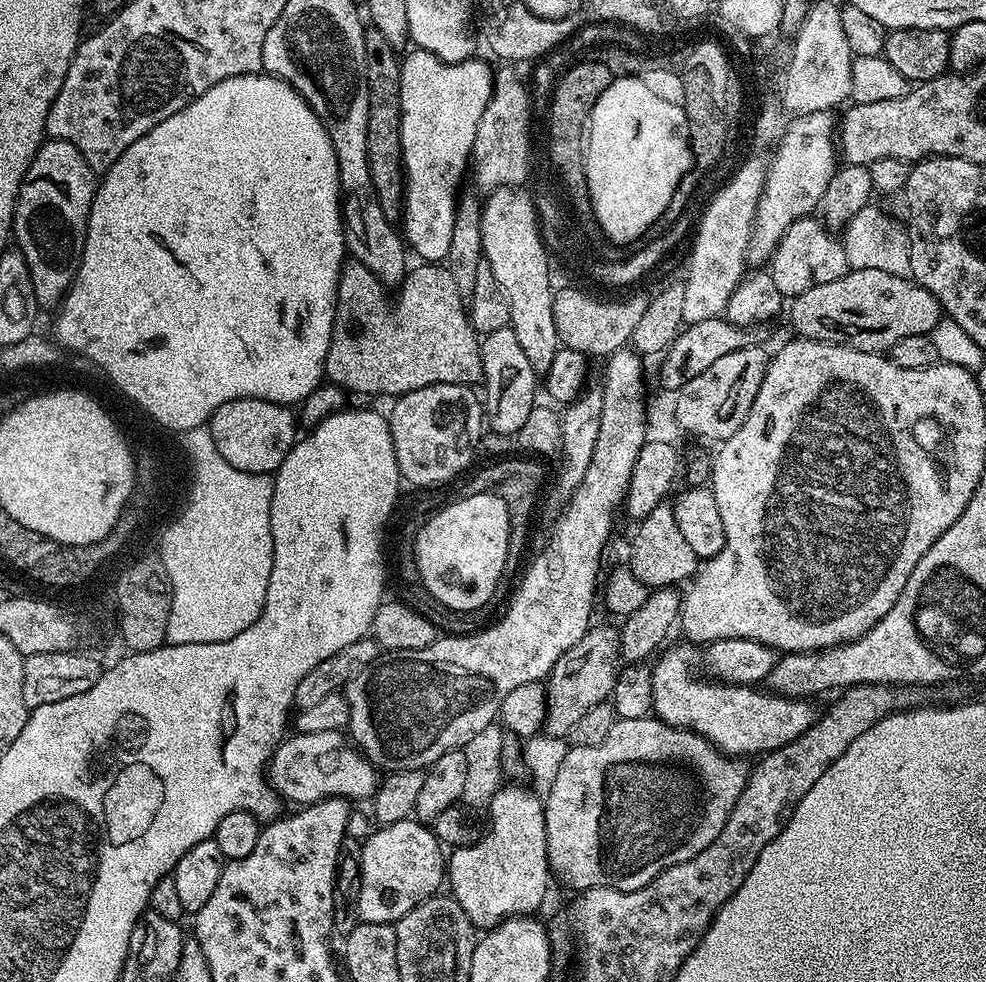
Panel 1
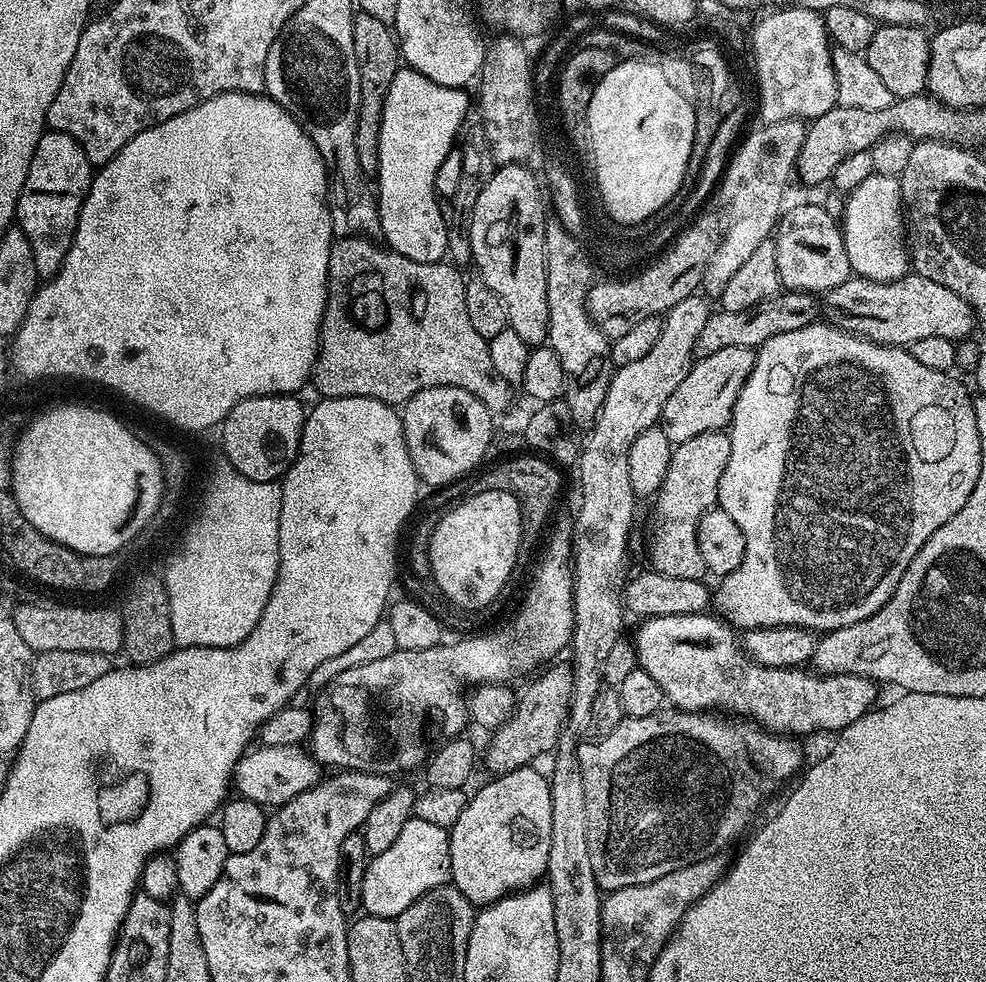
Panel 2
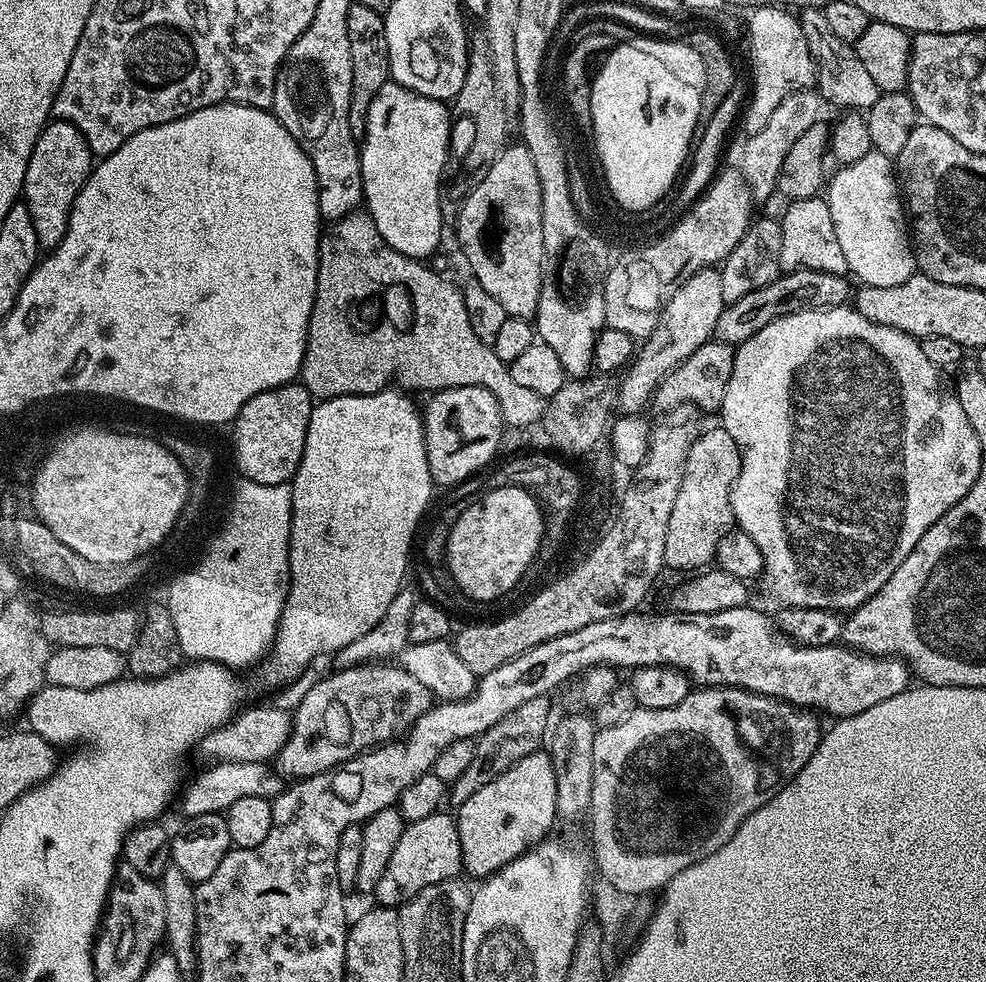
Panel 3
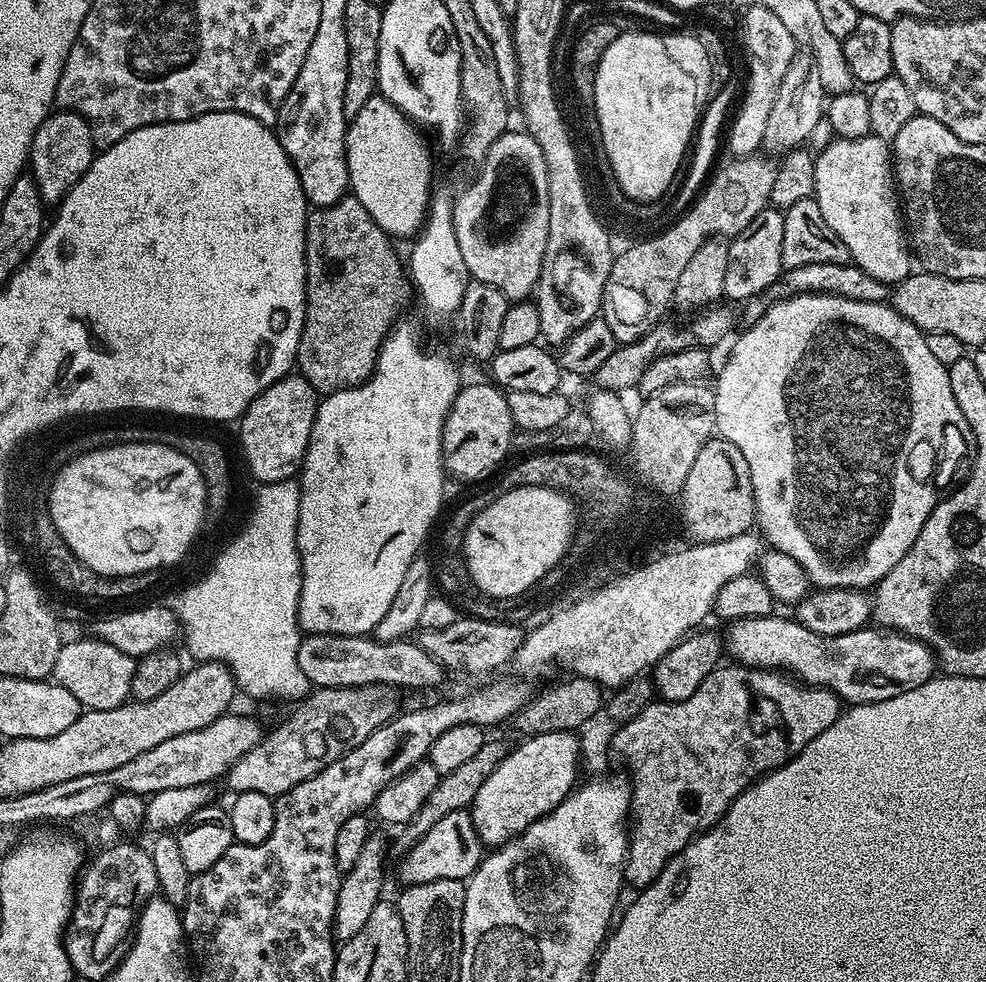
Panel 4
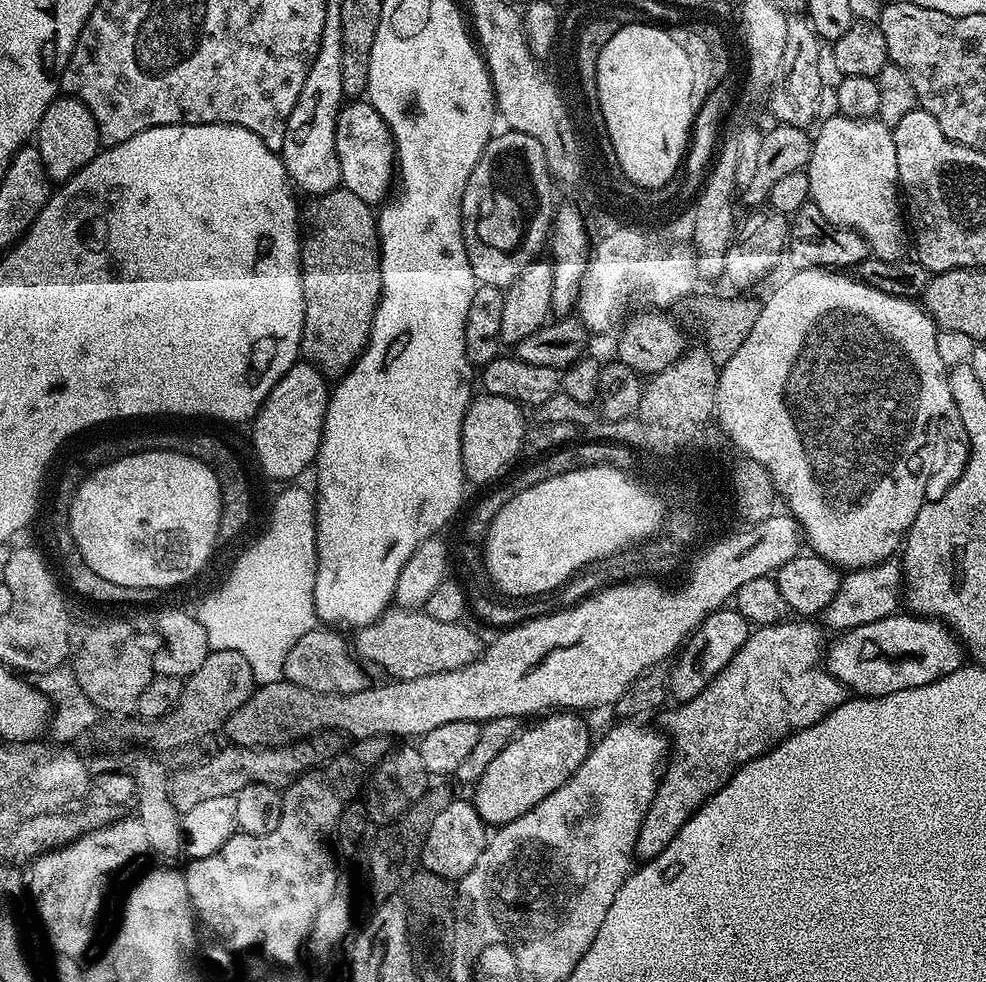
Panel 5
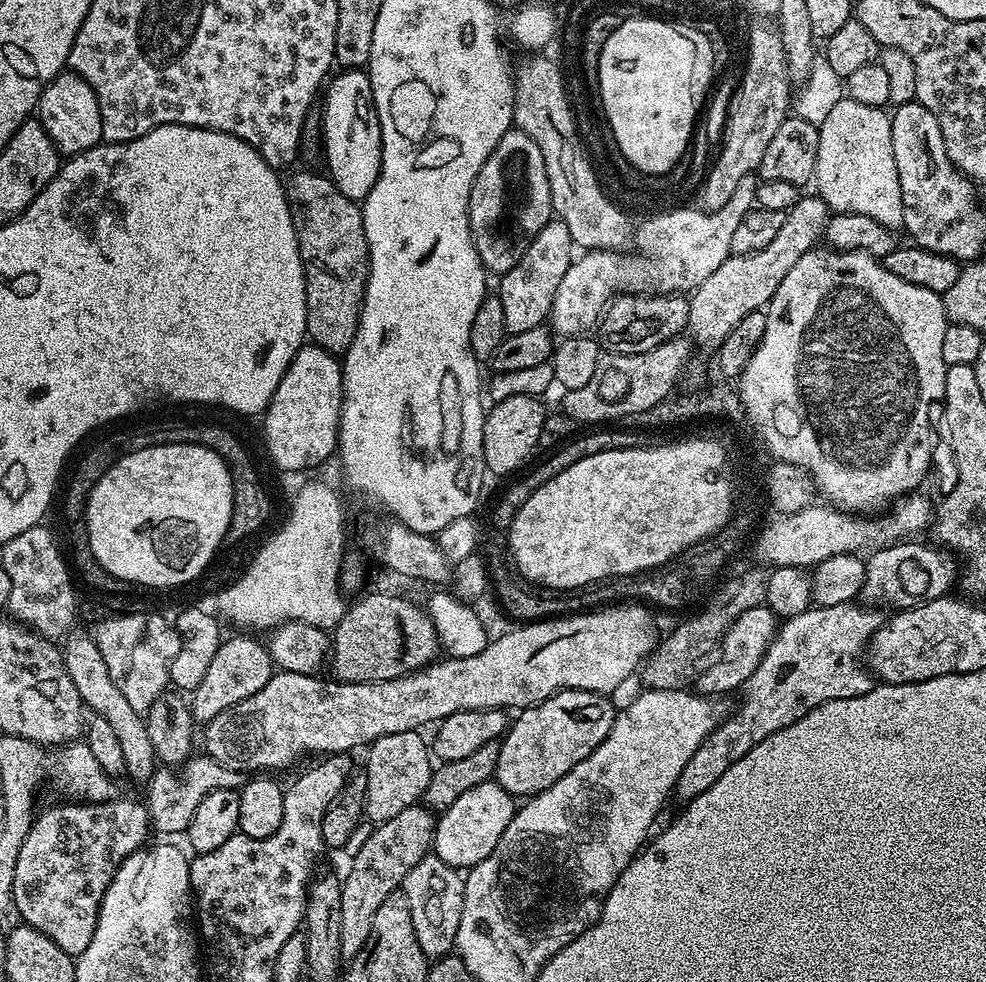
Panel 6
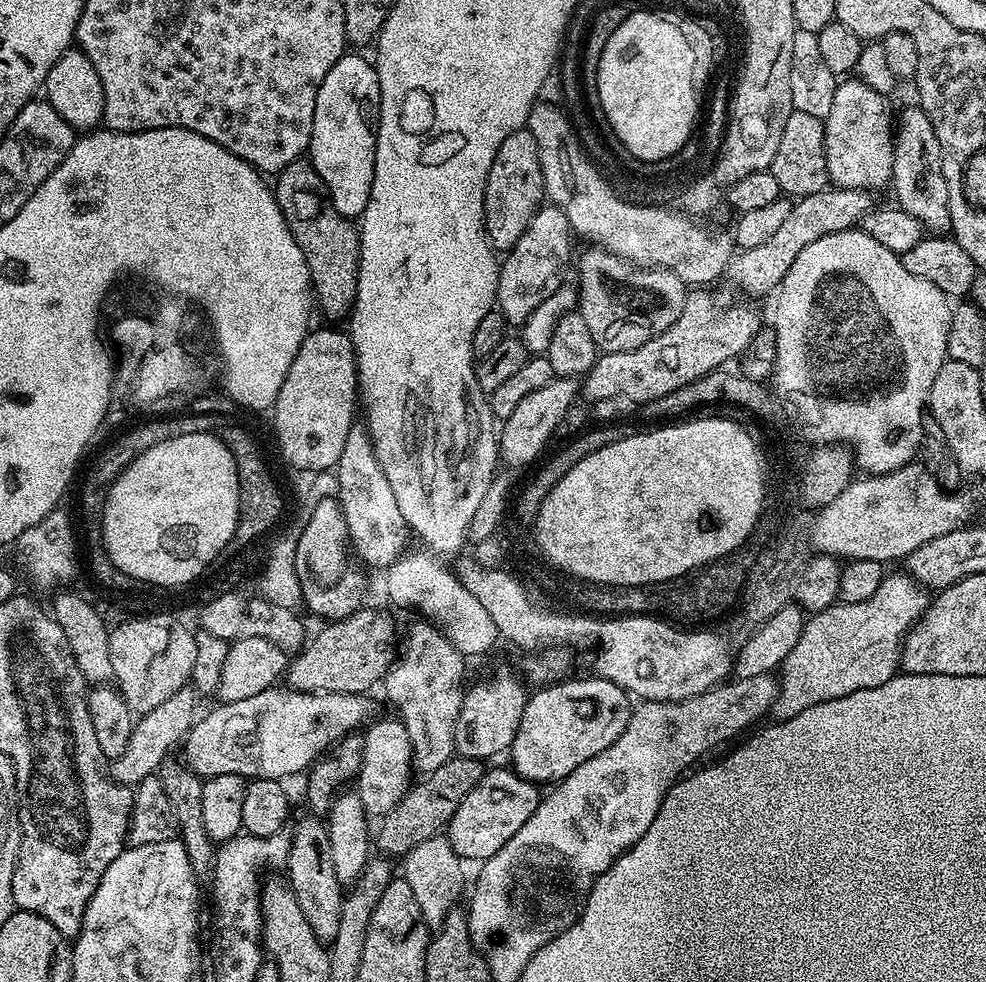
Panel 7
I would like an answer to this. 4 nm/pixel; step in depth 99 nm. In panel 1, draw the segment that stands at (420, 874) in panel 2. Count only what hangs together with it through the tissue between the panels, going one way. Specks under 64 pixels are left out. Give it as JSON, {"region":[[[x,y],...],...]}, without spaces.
{"region":[[[409,818],[377,827],[362,844],[360,891],[355,905],[359,919],[365,924],[378,922],[395,925],[396,921],[403,918],[407,912],[414,910],[414,906],[418,906],[428,896],[437,895],[441,891],[440,883],[443,885],[445,880],[446,852],[436,839],[435,831],[427,823]]]}

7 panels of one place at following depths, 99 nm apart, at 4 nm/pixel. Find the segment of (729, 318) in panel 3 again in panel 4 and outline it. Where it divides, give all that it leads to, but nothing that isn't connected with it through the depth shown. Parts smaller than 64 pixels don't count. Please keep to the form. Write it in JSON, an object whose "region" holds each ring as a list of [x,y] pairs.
{"region":[[[810,262],[810,266],[794,266],[787,269],[768,287],[766,295],[753,296],[751,300],[743,301],[745,325],[758,322],[762,314],[770,307],[770,301],[788,300],[791,296],[805,296],[808,292],[827,292],[830,296],[838,298],[850,298],[851,300],[861,300],[862,302],[874,302],[875,304],[885,303],[890,296],[889,285],[872,278],[866,274],[865,270],[859,268],[853,262],[846,264],[835,264],[834,262]]]}

